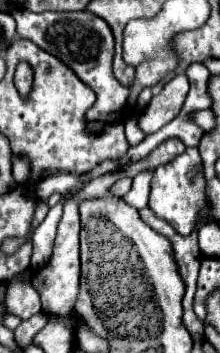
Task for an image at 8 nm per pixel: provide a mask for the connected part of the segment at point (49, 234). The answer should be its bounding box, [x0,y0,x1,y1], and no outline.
[30,194,72,270]

